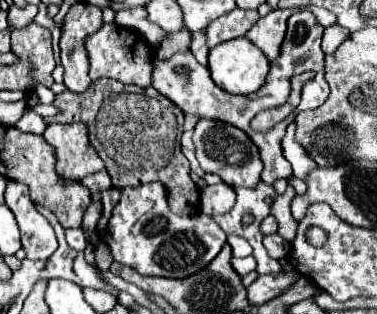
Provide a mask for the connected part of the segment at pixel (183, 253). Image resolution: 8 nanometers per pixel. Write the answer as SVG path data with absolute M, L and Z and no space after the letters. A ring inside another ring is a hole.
M162 183L138 187L110 187L100 191L104 207L100 219L100 239L110 247L114 259L142 275L188 277L204 269L226 243L224 231L208 215L180 217L168 207L168 189Z

